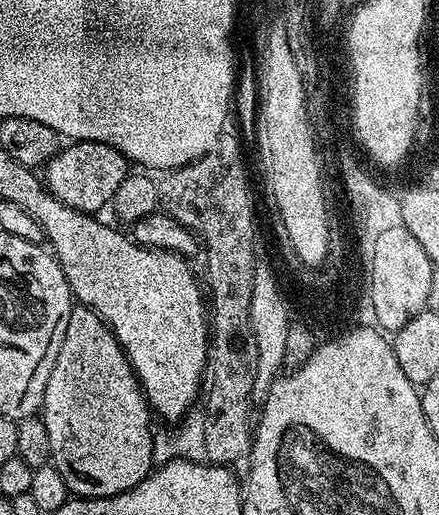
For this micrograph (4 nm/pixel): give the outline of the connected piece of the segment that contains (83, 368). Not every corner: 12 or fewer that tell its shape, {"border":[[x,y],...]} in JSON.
{"border":[[73,307],[46,382],[50,463],[76,498],[148,477],[148,399]]}

